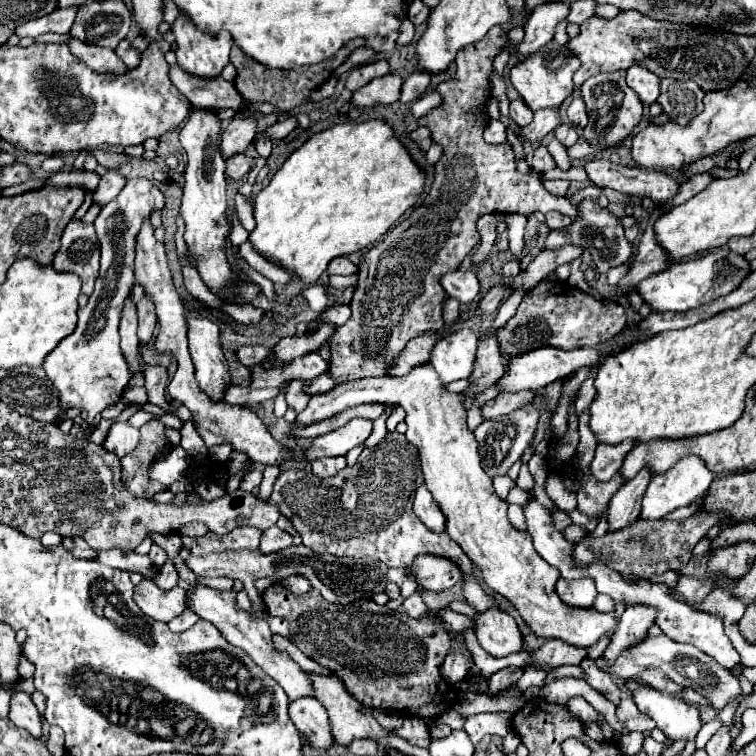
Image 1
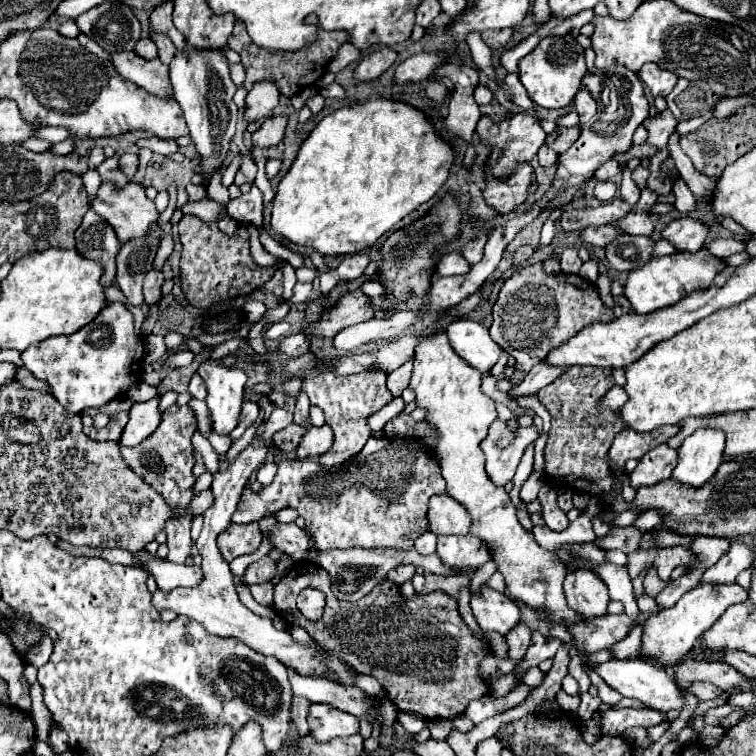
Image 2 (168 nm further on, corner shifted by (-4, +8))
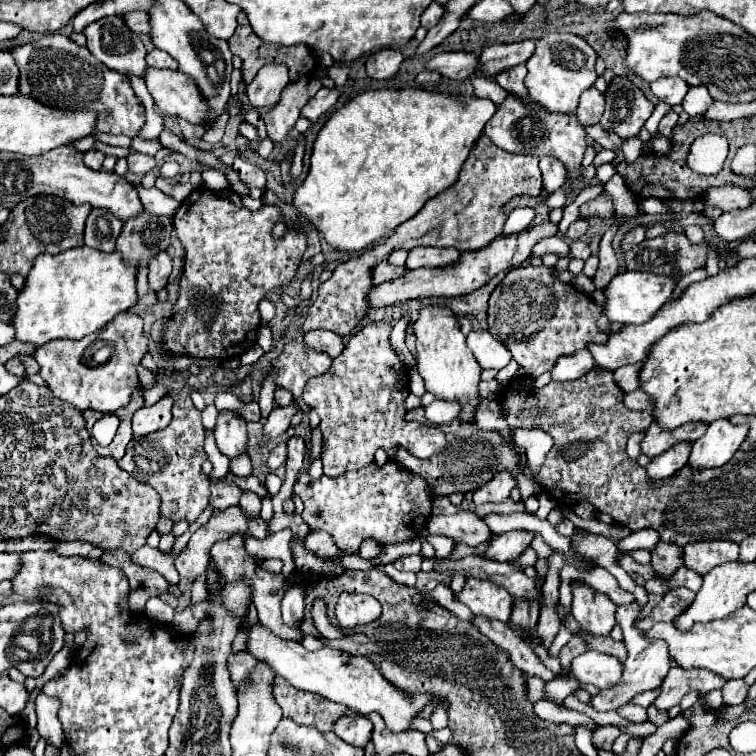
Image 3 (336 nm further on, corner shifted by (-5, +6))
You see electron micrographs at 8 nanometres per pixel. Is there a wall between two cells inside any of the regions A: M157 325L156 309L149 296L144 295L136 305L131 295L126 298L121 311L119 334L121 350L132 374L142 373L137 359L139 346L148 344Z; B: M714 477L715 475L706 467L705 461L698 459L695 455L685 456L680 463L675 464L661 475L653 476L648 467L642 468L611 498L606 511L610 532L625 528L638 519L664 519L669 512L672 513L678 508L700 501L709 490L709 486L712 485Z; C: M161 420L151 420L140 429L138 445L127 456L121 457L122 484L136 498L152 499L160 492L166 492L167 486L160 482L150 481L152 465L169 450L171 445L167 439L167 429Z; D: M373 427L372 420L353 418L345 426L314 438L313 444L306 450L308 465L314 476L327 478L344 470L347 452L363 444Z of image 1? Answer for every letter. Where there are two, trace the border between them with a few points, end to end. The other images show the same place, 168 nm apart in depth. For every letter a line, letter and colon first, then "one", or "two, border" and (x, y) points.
A: two, border (136, 305), (136, 334), (140, 344)
B: two, border (653, 476), (642, 495), (641, 508), (638, 514), (639, 518)
C: one
D: two, border (344, 455), (321, 457), (308, 464)

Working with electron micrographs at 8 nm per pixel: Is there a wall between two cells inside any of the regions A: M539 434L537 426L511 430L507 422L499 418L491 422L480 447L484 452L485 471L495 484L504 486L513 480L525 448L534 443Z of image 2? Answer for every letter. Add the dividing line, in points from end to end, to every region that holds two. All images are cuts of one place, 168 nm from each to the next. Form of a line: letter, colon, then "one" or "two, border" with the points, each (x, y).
A: one

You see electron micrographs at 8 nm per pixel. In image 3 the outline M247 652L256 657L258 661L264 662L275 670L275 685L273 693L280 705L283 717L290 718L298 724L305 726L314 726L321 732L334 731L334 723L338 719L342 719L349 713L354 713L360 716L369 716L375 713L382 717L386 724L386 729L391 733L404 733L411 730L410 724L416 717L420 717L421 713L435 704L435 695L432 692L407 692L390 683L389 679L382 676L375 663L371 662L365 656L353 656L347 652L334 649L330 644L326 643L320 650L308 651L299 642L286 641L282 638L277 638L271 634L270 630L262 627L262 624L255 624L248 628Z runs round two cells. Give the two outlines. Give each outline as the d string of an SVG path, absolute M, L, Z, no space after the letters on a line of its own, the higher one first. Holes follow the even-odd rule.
M255 624L248 628L247 652L264 662L275 670L275 673L289 684L304 690L313 692L327 700L347 706L351 713L360 716L369 716L375 713L382 717L386 729L391 733L404 733L411 730L410 724L421 713L435 704L435 695L432 692L407 692L390 683L389 679L382 676L375 663L365 656L353 656L347 652L334 649L326 643L320 650L308 651L299 642L286 641L271 634L270 630Z
M278 675L275 676L273 693L283 717L298 724L314 726L324 733L334 731L334 723L350 713L347 706L327 700L313 692L294 688L285 678Z

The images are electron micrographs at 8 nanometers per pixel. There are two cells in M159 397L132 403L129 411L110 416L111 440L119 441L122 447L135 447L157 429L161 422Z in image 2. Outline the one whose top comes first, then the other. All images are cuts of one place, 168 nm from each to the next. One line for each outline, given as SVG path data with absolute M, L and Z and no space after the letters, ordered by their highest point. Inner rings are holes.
M159 397L151 398L147 402L132 403L131 409L128 411L128 421L118 440L119 445L135 447L157 429L162 414L158 405Z
M128 411L112 414L110 419L111 440L118 442L118 440L120 440L121 434L123 433L124 426L126 426L126 422L128 421Z

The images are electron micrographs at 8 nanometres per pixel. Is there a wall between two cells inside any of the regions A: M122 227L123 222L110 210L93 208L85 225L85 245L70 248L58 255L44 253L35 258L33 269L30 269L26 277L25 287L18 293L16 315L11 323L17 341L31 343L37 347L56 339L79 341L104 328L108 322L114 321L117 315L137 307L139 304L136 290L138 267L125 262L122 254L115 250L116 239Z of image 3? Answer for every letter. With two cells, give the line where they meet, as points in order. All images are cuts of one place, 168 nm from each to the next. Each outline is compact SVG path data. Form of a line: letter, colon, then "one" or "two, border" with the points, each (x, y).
A: two, border (85, 245), (96, 247), (103, 251), (109, 252), (114, 250)

